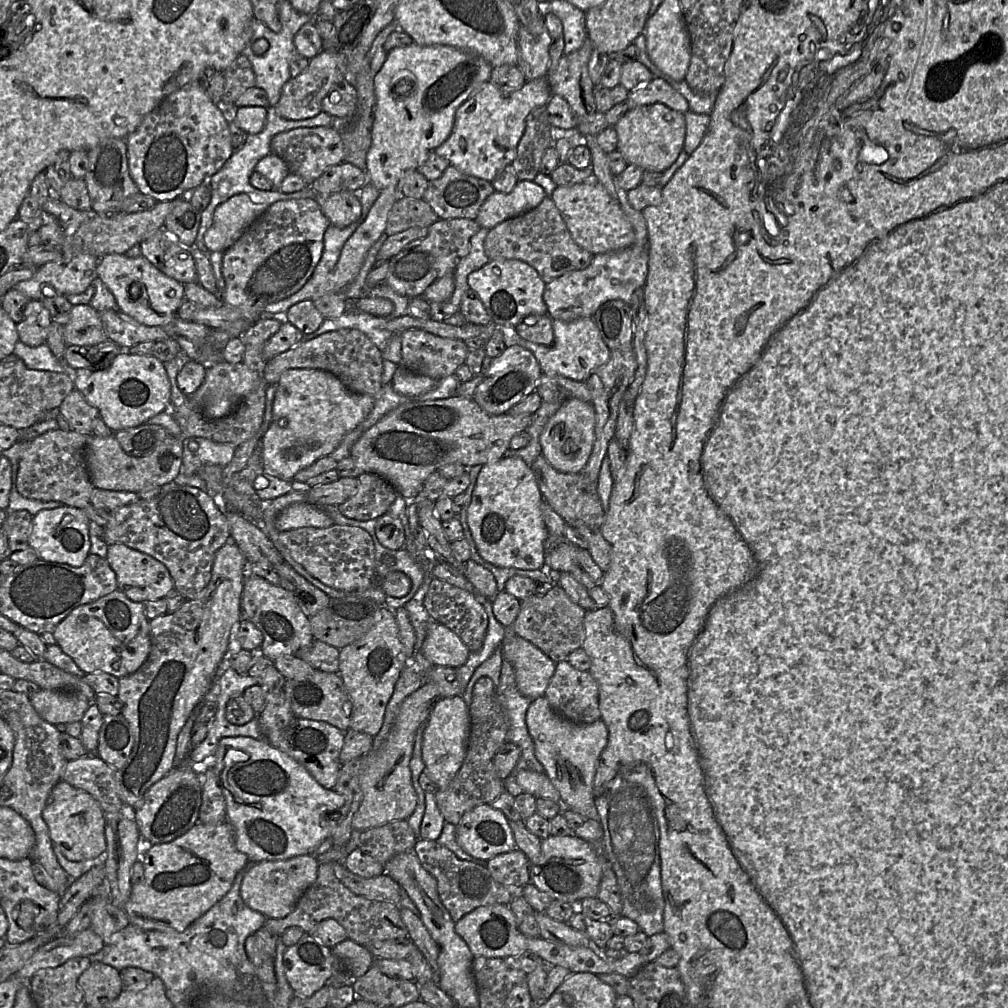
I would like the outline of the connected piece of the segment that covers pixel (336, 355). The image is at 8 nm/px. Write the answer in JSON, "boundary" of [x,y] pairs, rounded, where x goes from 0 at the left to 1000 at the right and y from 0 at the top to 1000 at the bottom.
{"boundary":[[[336,326],[300,338],[271,354],[265,359],[260,376],[266,382],[274,382],[286,366],[318,366],[331,371],[349,389],[371,393],[379,384],[380,359],[378,348],[364,332],[352,326]]]}

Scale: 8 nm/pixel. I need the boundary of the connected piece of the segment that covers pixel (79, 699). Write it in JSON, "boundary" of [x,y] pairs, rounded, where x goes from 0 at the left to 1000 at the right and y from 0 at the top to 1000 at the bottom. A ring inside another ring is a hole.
{"boundary":[[[40,684],[28,690],[38,709],[53,719],[79,716],[90,697],[74,687]]]}

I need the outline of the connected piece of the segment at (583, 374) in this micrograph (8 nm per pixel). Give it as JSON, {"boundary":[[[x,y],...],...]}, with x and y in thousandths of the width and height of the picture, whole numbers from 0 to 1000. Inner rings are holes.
{"boundary":[[[588,314],[567,318],[549,316],[550,338],[547,342],[530,340],[514,334],[510,325],[491,324],[488,336],[499,336],[502,343],[515,341],[527,348],[534,357],[538,370],[559,373],[570,378],[581,378],[595,363],[601,361],[606,347],[598,338]]]}

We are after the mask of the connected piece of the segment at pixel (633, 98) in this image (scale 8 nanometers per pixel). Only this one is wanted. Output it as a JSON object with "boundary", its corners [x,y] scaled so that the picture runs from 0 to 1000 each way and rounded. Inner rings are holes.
{"boundary":[[[648,76],[643,82],[624,90],[621,101],[625,108],[657,102],[678,113],[684,110],[684,103],[680,96],[672,91],[661,79],[654,76]]]}

